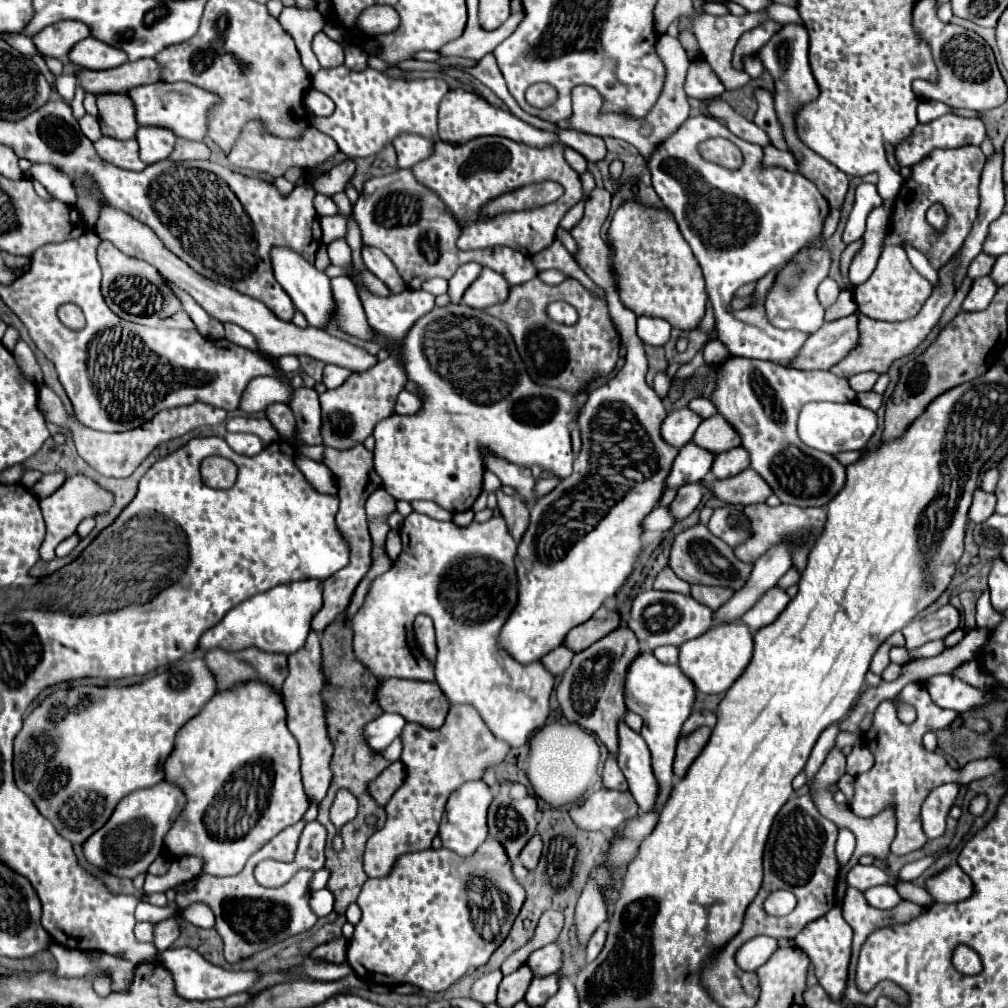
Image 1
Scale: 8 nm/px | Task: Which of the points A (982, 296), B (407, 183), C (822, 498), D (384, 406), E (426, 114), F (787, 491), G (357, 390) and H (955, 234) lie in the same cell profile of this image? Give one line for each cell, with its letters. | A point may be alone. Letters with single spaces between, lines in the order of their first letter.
A
B
C F
D G
E
H

